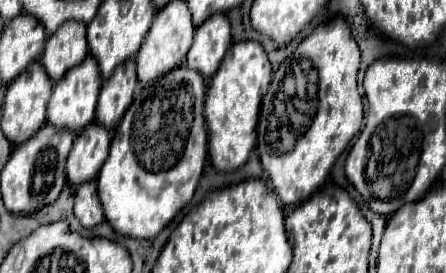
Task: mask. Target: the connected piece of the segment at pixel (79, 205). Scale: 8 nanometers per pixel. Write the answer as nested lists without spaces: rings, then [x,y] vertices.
[[[93,180],[77,186],[73,210],[75,210],[75,218],[85,228],[93,228],[99,222],[103,222],[103,208],[101,208],[101,202],[99,202],[99,196],[97,196],[97,186],[95,186]]]

